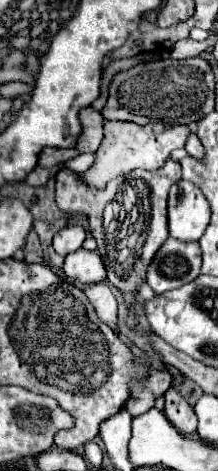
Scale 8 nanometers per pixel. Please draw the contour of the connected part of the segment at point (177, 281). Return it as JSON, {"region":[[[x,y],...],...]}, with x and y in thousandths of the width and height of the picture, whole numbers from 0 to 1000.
{"region":[[[775,505],[711,539],[674,573],[674,603],[720,620],[803,616],[913,586],[922,527],[913,514],[830,514]]]}

